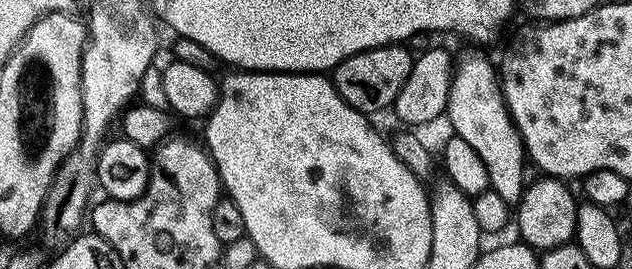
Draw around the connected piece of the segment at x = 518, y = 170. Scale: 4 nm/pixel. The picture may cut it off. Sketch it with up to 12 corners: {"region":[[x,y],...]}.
{"region":[[456,60],[445,114],[511,205],[527,154],[496,66]]}

